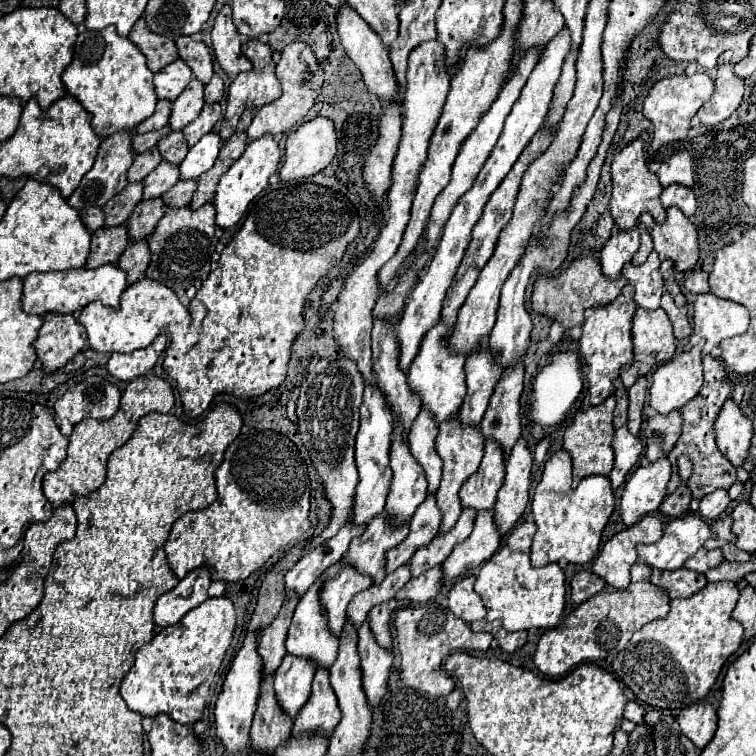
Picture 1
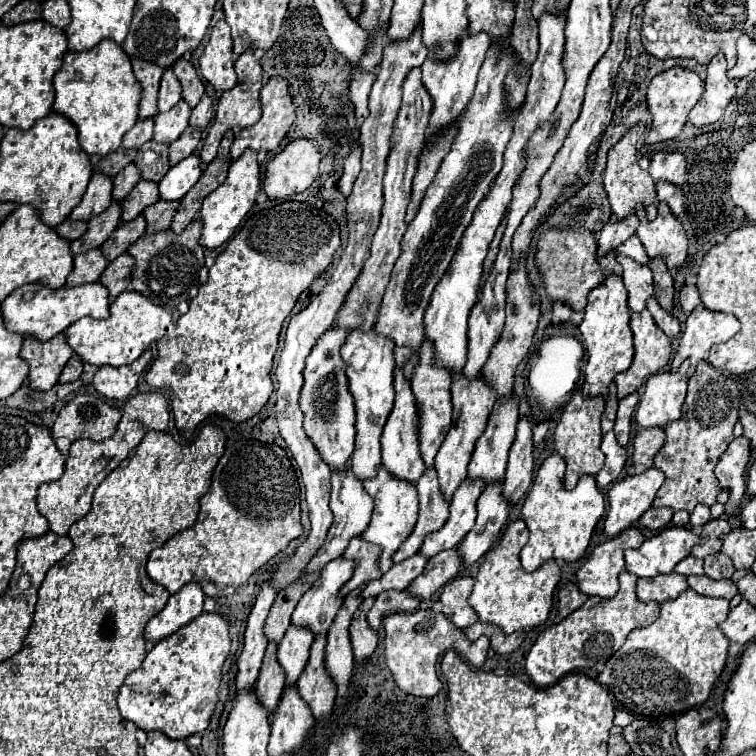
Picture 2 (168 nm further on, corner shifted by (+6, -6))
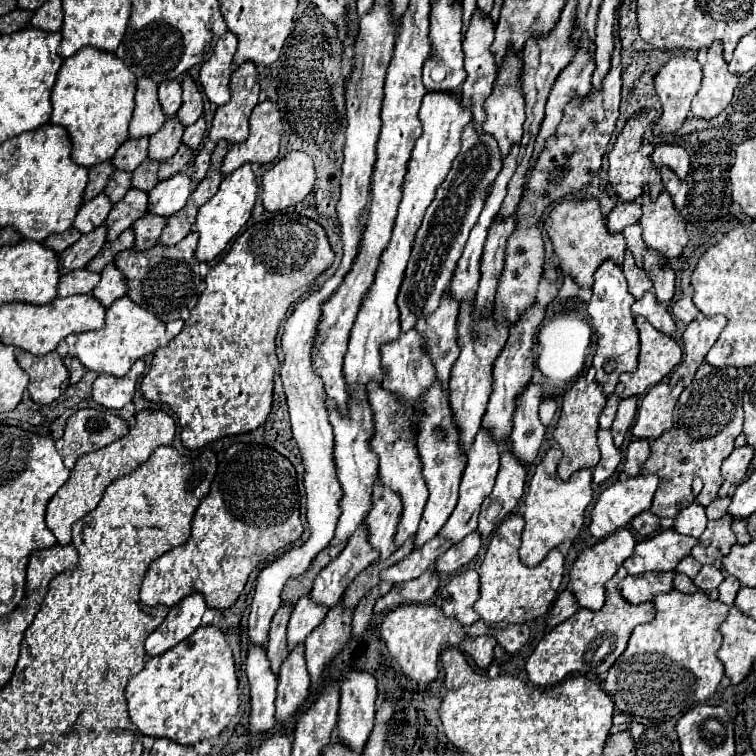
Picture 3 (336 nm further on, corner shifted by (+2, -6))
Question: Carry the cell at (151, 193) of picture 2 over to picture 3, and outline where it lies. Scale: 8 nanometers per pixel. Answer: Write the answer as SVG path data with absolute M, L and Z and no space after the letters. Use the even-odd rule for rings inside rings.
M130 189L124 199L120 199L108 219L106 219L106 231L108 231L108 241L114 241L122 231L130 229L132 223L136 219L140 219L142 215L146 215L146 207L148 207L148 193L138 191L138 189Z

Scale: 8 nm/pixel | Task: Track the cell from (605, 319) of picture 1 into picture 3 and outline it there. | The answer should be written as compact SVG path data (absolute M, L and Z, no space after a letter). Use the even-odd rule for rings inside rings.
M604 261L598 271L594 273L594 285L592 285L592 299L588 303L588 315L592 331L598 337L598 351L594 355L594 369L596 369L596 381L600 383L602 391L610 395L618 383L618 375L622 371L634 371L638 365L638 329L634 325L632 315L632 303L634 297L628 293L626 279L622 269L612 261Z

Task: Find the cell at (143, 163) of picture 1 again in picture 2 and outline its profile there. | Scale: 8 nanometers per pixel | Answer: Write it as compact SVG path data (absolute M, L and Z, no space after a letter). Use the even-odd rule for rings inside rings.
M130 163L130 165L126 165L116 177L114 177L114 199L116 201L122 201L130 191L132 191L132 187L140 181L142 177L140 177L140 171L136 169L136 163Z

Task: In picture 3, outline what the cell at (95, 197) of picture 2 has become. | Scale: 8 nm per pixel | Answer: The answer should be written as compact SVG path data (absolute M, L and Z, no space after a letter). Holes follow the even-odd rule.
M100 193L96 199L84 203L74 219L74 229L78 229L82 235L90 233L92 229L104 225L108 213L112 209L112 203L108 201L108 197L104 197L104 193Z

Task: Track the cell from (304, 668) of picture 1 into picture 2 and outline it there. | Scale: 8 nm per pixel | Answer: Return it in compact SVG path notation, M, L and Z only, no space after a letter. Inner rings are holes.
M290 625L290 629L286 631L282 643L278 645L276 657L278 657L278 663L286 671L286 687L296 685L298 677L306 669L312 641L314 641L314 635L308 629Z

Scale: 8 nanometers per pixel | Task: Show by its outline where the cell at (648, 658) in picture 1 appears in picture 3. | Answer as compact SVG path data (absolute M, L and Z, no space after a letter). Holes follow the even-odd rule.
M680 591L658 593L652 599L652 603L656 607L656 617L650 623L638 625L632 631L626 651L608 671L604 689L612 697L616 711L620 713L634 715L634 717L648 717L648 719L680 717L696 703L710 699L716 693L716 687L724 677L724 667L716 657L716 651L722 643L722 635L718 627L728 617L730 607L724 605L722 601L712 601L706 593L700 593L700 591L692 595L686 595Z

